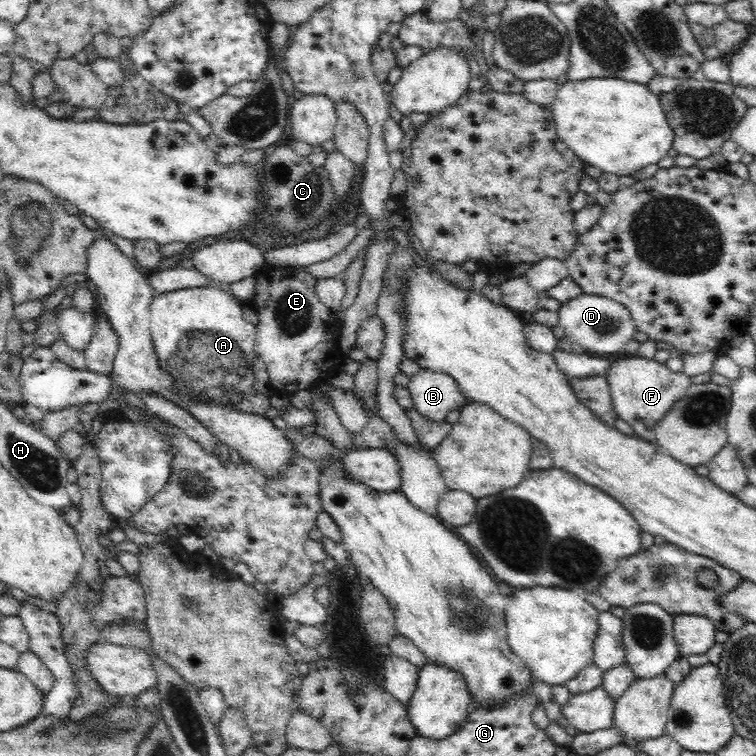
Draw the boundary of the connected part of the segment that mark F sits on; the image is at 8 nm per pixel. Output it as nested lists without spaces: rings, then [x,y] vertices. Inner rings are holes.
[[[632,356],[618,360],[607,372],[611,402],[618,419],[628,423],[639,439],[655,441],[655,428],[674,404],[686,396],[690,377],[683,372],[672,372],[666,365],[654,359]]]

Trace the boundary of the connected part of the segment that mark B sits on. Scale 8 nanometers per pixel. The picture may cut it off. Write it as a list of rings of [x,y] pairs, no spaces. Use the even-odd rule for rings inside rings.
[[[420,369],[409,378],[407,389],[413,408],[431,422],[444,422],[449,412],[466,405],[454,379],[441,372]]]

